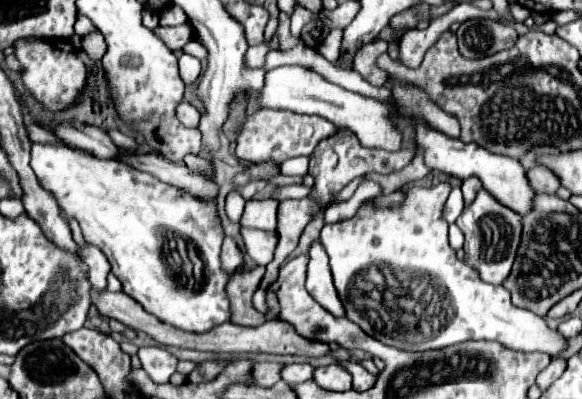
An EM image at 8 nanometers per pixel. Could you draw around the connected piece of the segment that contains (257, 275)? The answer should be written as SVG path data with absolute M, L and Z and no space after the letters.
M254 267L252 271L236 271L230 277L226 285L226 291L230 295L230 309L232 309L230 321L250 327L262 325L266 321L264 315L252 307L252 295L258 289L262 275L264 275L264 267Z

